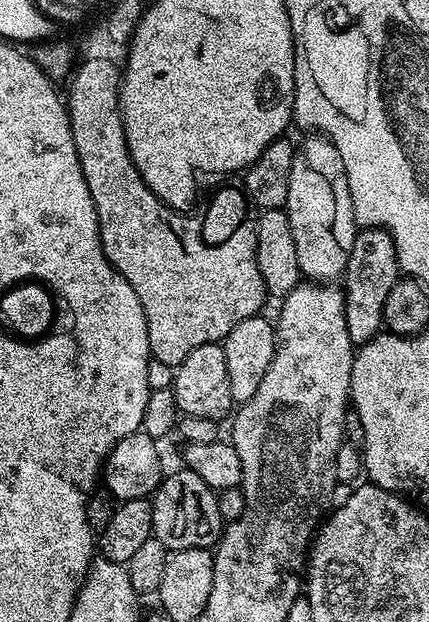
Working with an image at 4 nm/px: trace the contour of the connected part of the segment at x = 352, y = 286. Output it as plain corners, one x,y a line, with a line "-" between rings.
366,227
357,230
354,245
351,246
350,257
345,265
342,276
342,290
344,293
344,308
346,309
346,333
350,333
353,345
369,343
375,335
381,334
384,327
384,302
394,289
397,279
401,278
400,262
396,256
396,246
390,233
382,227

